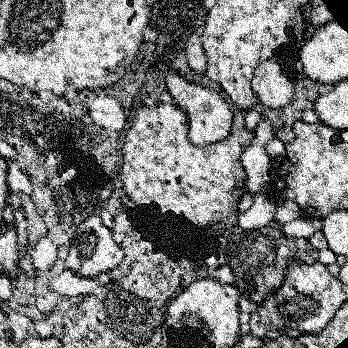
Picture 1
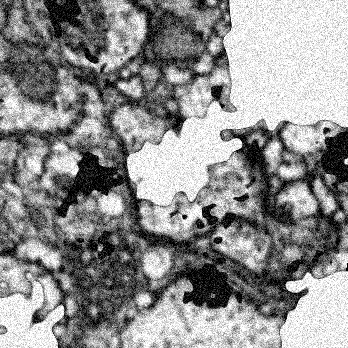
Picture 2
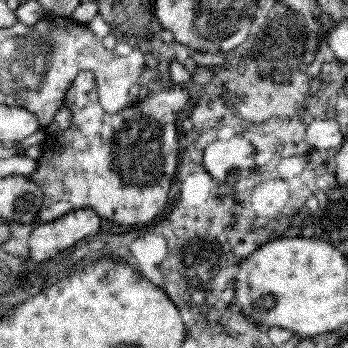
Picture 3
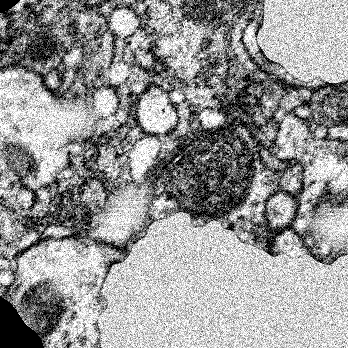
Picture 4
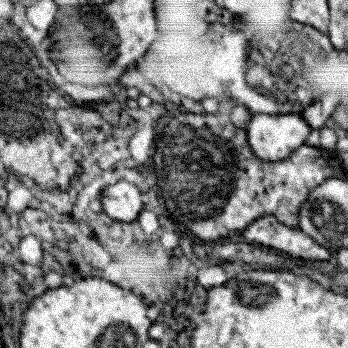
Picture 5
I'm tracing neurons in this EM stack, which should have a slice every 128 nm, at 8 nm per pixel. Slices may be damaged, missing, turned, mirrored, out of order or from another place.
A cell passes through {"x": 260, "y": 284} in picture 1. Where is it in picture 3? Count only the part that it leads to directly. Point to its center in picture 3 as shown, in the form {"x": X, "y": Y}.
{"x": 128, "y": 6}

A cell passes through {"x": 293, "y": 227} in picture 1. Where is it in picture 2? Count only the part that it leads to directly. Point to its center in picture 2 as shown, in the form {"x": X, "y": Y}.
{"x": 216, "y": 45}

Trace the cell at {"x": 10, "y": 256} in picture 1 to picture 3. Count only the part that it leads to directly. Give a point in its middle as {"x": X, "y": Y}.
{"x": 347, "y": 161}

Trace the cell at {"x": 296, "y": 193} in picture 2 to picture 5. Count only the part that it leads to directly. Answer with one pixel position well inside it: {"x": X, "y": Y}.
{"x": 338, "y": 214}

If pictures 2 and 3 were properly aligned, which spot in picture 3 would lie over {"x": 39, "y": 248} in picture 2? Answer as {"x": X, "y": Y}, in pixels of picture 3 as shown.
{"x": 272, "y": 232}

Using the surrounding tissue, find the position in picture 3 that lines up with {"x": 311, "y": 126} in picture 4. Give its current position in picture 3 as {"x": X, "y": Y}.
{"x": 121, "y": 40}

